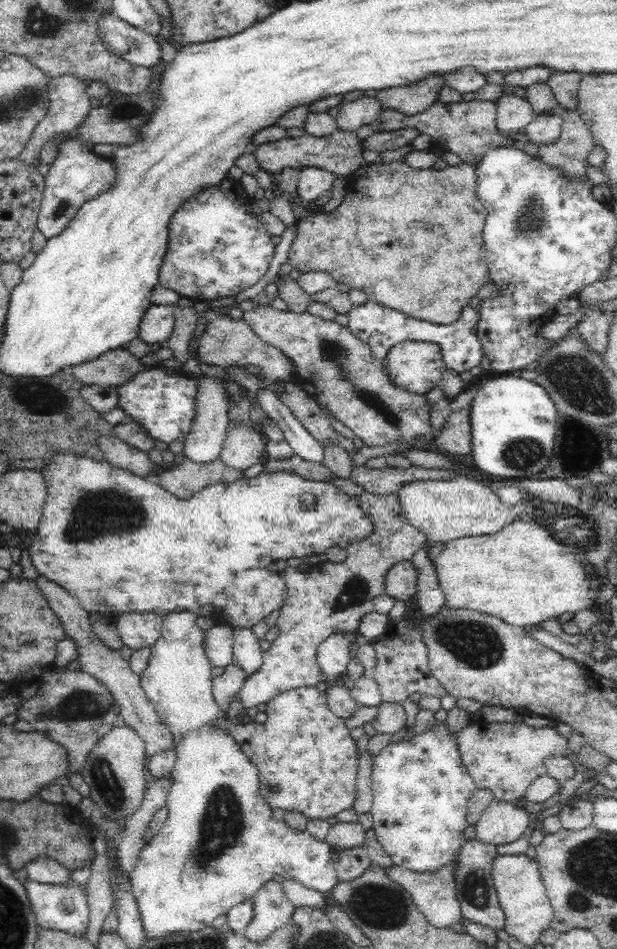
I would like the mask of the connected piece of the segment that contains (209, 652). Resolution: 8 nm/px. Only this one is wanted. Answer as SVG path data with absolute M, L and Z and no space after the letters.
M217 624L205 632L204 652L214 667L224 668L233 662L233 628Z

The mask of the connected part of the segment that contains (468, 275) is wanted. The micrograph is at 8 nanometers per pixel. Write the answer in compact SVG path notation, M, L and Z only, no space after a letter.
M404 160L396 162L370 162L368 170L362 178L349 177L346 182L346 194L342 203L330 213L311 212L296 222L297 236L293 239L287 262L292 268L302 273L322 271L328 273L336 282L347 284L350 289L363 290L368 301L386 305L388 308L412 315L420 320L432 321L434 324L452 323L459 317L461 308L468 305L468 302L476 296L476 292L486 286L488 265L486 260L487 252L482 242L482 228L484 228L487 217L487 210L478 200L476 194L476 173L475 168L468 163L460 162L447 169L420 169L412 168Z

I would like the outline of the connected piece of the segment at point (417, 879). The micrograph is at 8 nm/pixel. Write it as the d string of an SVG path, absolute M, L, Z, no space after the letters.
M450 861L446 866L431 873L414 872L394 864L388 867L386 872L392 881L396 881L410 893L414 904L434 927L450 927L457 920L460 920L461 910L460 901L456 898L456 881L454 880L456 863L454 861Z

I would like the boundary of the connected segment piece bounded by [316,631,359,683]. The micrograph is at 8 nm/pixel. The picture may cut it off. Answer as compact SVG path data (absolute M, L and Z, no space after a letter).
M340 632L326 638L316 650L316 662L326 680L333 683L350 662L350 644L359 638L359 632Z

